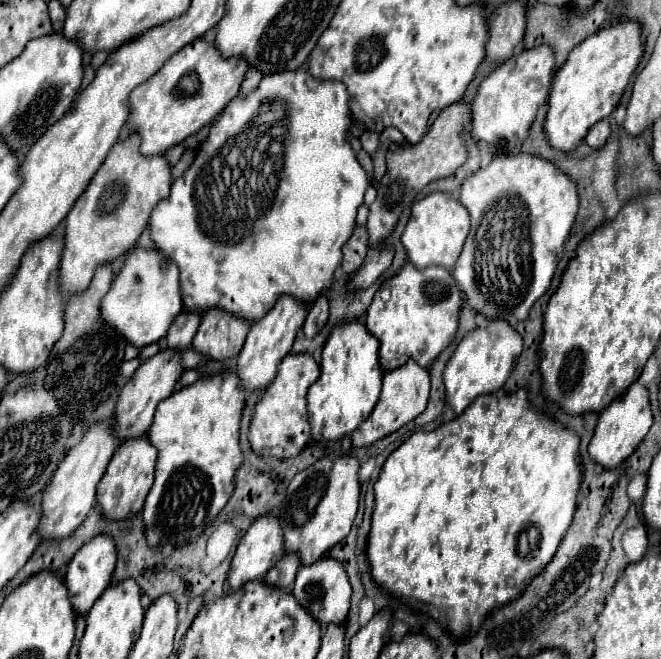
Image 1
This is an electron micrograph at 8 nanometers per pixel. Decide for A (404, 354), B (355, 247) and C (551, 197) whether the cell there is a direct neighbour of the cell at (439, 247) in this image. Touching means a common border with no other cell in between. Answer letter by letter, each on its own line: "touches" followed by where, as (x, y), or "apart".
A: touches (428, 265)
B: apart
C: touches (467, 234)

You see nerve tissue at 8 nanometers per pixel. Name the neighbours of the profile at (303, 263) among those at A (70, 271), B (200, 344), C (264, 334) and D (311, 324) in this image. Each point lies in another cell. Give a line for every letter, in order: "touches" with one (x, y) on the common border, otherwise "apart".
A: touches (157, 203)
B: touches (229, 313)
C: touches (275, 304)
D: touches (316, 299)

